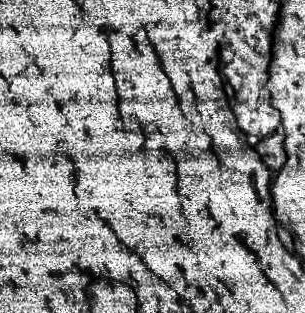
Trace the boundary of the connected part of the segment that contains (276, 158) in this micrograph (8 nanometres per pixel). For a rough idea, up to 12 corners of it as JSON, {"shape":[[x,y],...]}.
{"shape":[[283,134],[259,140],[255,150],[269,170],[285,164]]}

